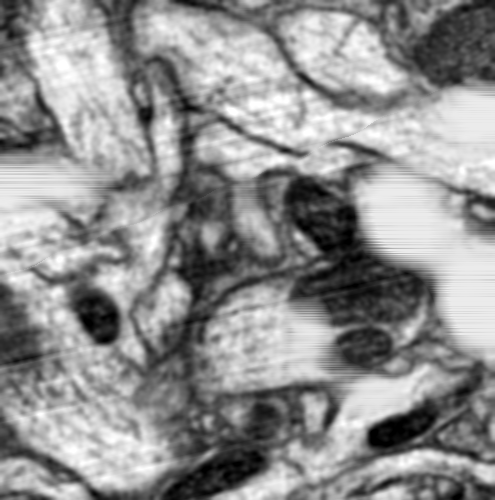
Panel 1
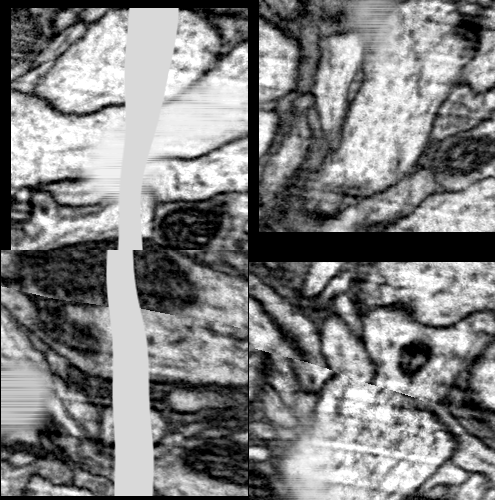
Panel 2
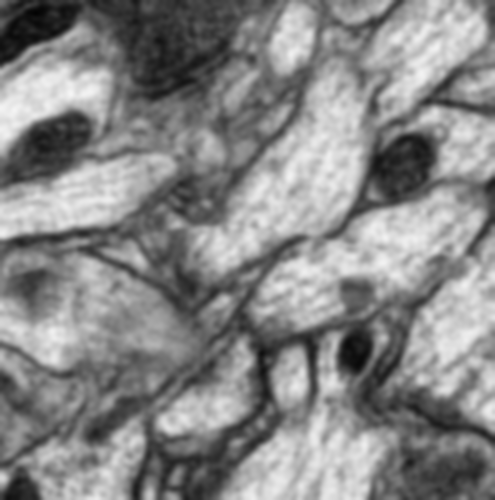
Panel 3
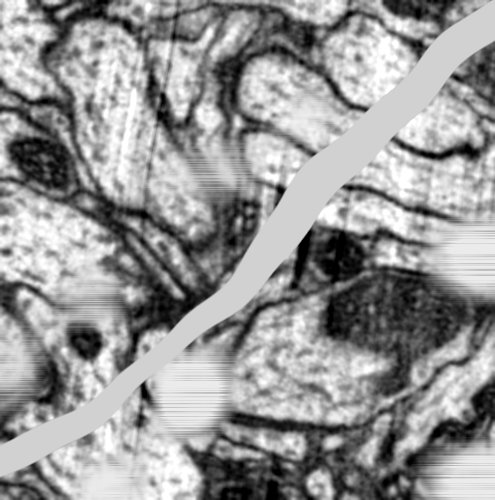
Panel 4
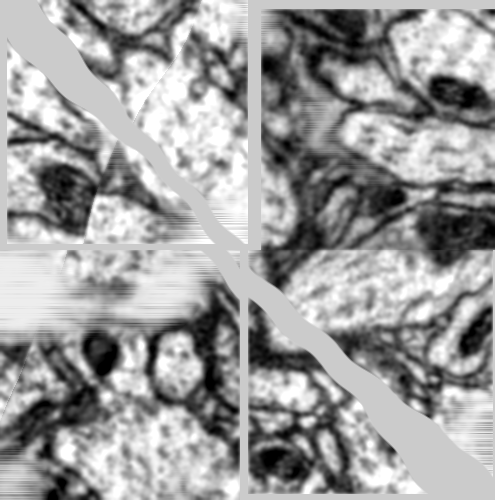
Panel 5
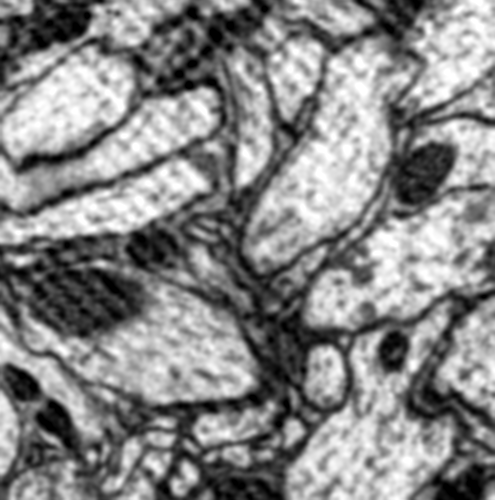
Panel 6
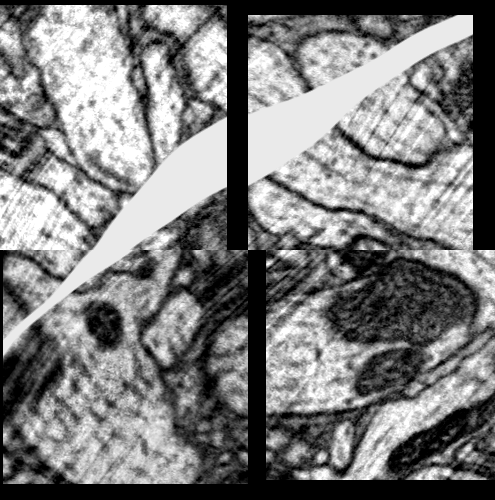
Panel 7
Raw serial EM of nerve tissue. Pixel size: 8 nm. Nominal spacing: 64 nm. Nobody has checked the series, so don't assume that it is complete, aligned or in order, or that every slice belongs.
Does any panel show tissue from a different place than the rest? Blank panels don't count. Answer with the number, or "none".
none

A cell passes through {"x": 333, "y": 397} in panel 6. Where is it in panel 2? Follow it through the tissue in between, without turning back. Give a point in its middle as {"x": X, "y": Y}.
{"x": 350, "y": 368}

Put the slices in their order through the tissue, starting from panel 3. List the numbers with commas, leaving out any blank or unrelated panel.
3, 5, 6, 4, 2, 7, 1

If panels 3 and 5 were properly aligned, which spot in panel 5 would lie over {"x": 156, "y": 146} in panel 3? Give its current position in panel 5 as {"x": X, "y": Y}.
{"x": 363, "y": 108}

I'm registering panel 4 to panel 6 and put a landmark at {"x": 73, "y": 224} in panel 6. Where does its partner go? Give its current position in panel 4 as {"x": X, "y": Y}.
{"x": 421, "y": 232}

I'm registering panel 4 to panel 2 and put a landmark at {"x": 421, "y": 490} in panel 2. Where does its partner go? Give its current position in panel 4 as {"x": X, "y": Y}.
{"x": 47, "y": 493}

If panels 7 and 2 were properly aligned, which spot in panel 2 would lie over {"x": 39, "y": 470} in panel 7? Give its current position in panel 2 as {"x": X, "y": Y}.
{"x": 439, "y": 485}

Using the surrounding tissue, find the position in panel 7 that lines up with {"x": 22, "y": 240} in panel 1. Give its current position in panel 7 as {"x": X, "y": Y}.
{"x": 24, "y": 234}

